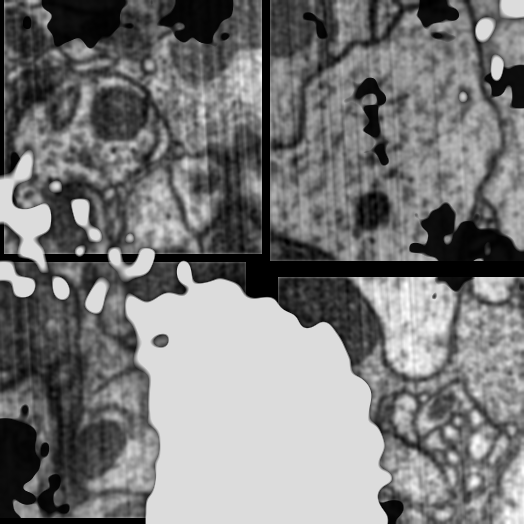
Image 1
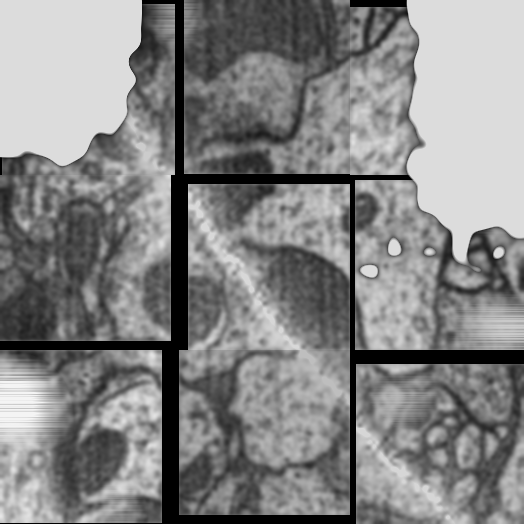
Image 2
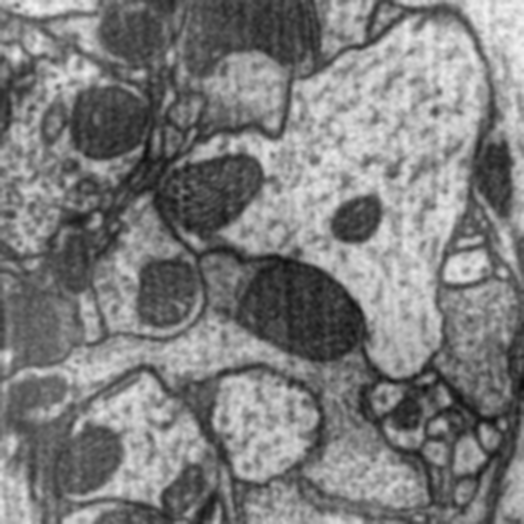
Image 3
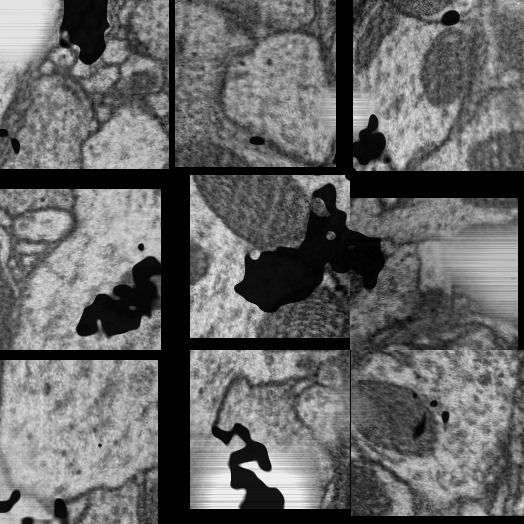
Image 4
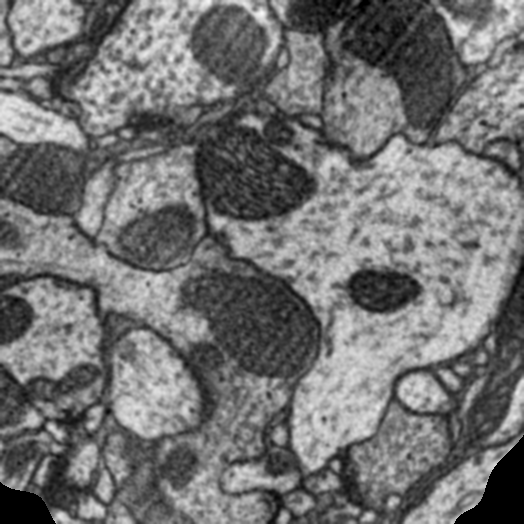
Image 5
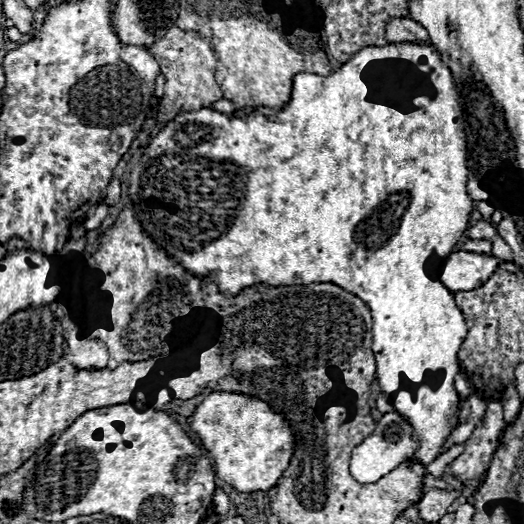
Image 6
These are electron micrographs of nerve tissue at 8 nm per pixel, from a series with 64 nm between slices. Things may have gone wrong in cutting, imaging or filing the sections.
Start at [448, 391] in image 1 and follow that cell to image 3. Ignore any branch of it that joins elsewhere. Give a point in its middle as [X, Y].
[407, 430]

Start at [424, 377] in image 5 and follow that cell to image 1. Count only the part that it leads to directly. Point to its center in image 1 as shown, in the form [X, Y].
[495, 285]

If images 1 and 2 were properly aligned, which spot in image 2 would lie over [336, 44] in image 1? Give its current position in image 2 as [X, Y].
[339, 50]

